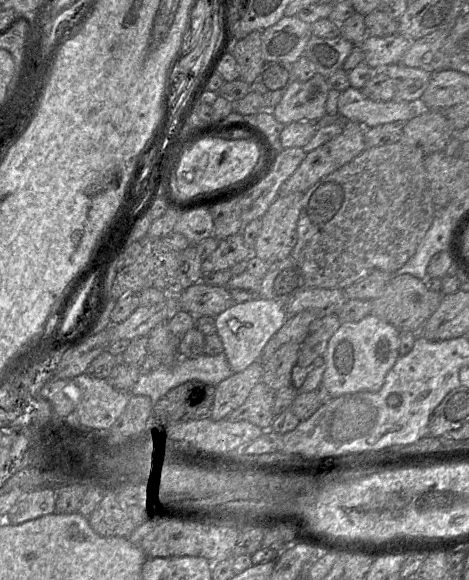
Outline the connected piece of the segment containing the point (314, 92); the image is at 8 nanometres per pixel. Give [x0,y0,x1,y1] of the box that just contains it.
[272,74,328,125]

